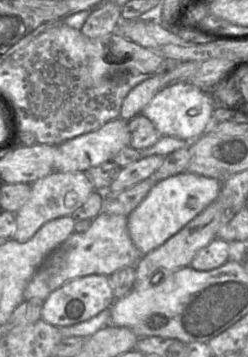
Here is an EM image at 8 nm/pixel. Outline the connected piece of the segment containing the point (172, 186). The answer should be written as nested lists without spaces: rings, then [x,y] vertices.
[[[186,171],[155,183],[127,217],[129,235],[141,255],[153,251],[179,232],[218,198],[220,190],[220,181]]]

